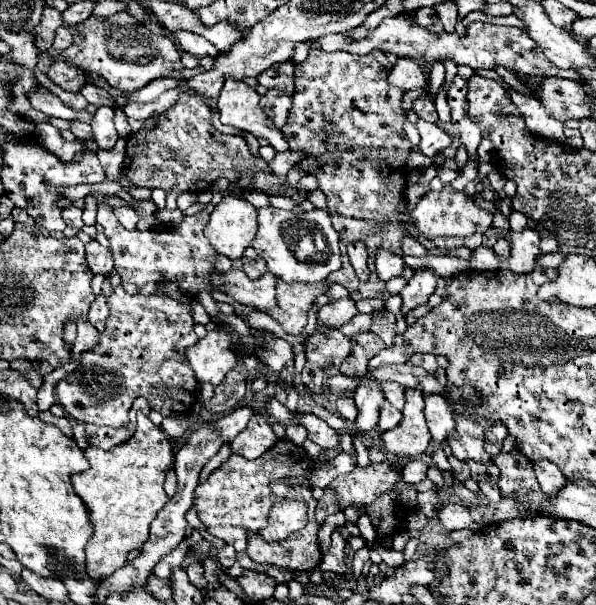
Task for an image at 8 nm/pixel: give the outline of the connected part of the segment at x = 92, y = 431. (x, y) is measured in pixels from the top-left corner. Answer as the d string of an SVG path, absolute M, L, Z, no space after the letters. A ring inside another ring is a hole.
M130 409L130 421L126 427L96 427L96 425L84 425L86 427L86 435L90 445L98 445L102 449L110 449L116 447L118 443L124 443L132 437L132 433L136 431L136 411L138 409Z

